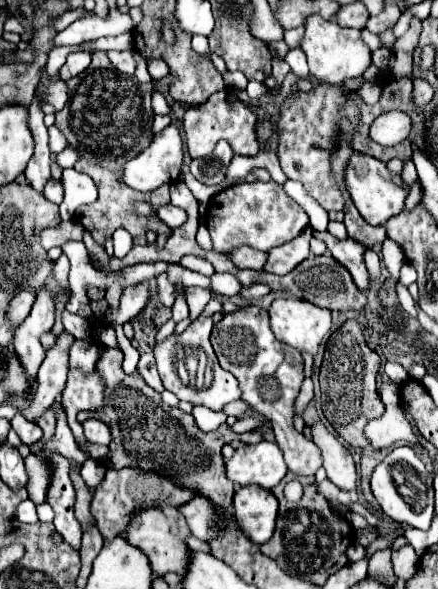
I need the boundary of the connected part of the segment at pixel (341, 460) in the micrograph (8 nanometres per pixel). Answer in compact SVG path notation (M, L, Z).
M321 420L311 426L311 436L323 452L323 468L327 472L327 478L343 490L355 490L357 472L349 450L325 428Z

